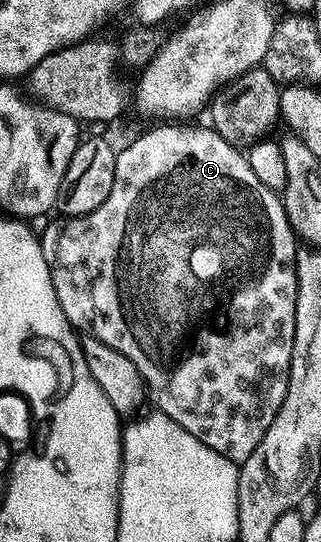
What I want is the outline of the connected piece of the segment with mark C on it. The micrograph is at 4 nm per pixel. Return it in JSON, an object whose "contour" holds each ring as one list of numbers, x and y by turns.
{"contour":[[152,125,133,143,126,144,124,148,121,146,116,153,114,189,110,189,110,197,106,197,106,201,88,215,60,217,57,223,56,220,49,222,39,240,50,269,54,293,62,305,62,313,66,313,73,328,93,335,98,341,110,345,110,349,118,349,118,353,130,357,144,378,151,402,152,399,156,402,155,410,182,425,186,433,194,433,202,445,222,453,222,457,239,465,250,457,250,453,254,453,258,441,262,441,266,429,270,429,270,421,274,421,282,405,282,397,286,397,290,357,294,349,298,240,284,212,283,198,258,181,258,176,250,170,247,154,241,148,230,145,211,126,184,126,188,125]]}

